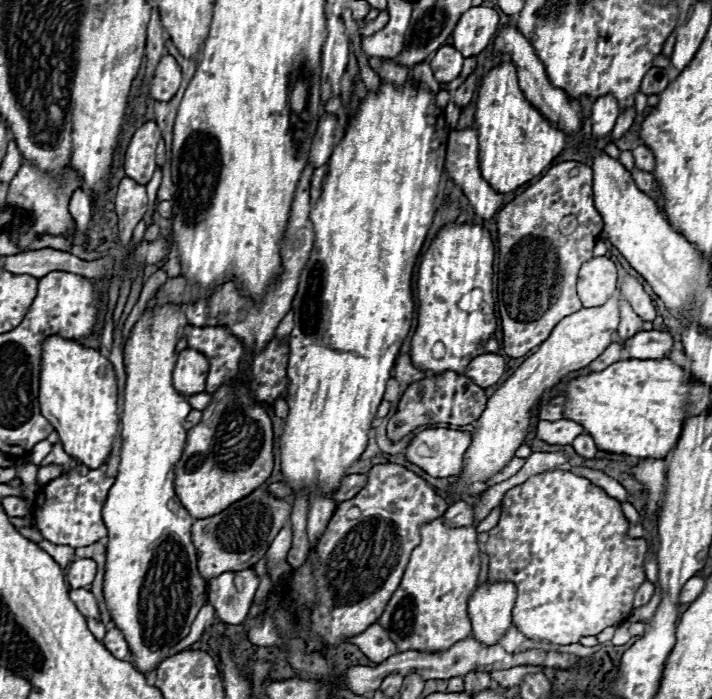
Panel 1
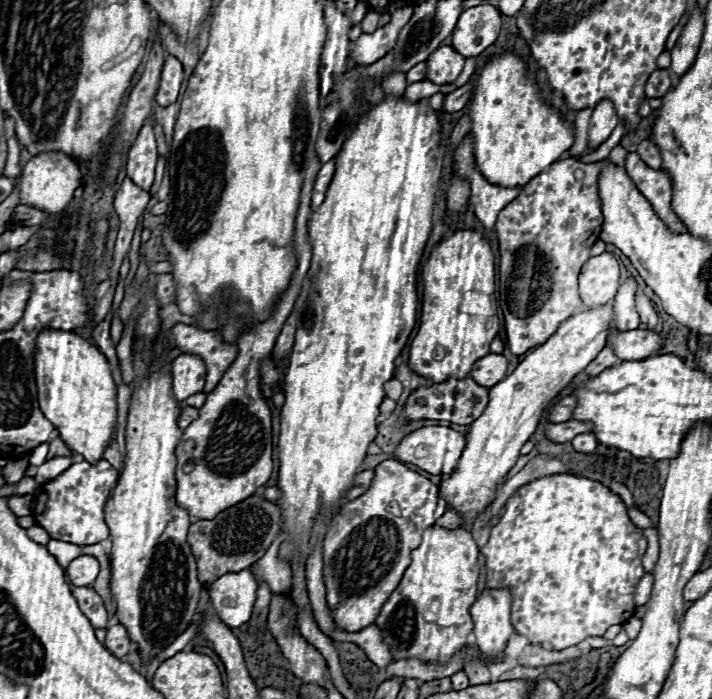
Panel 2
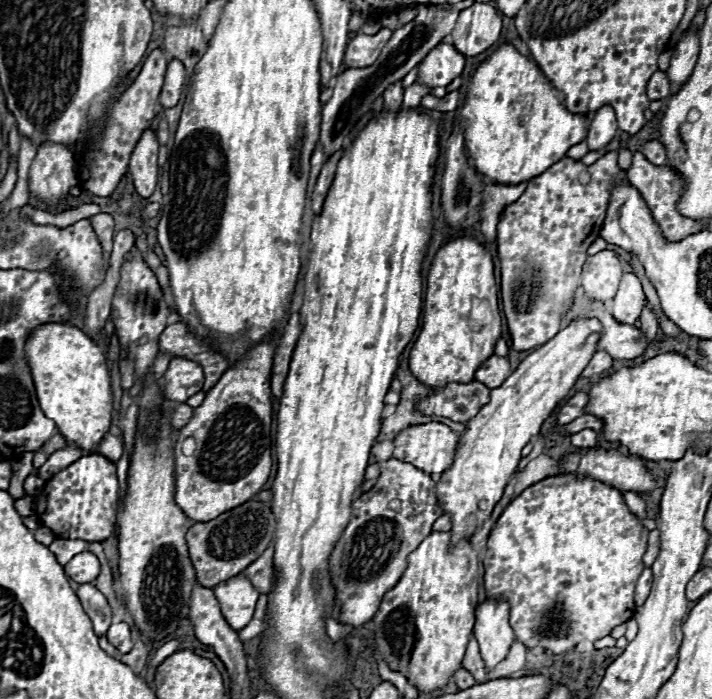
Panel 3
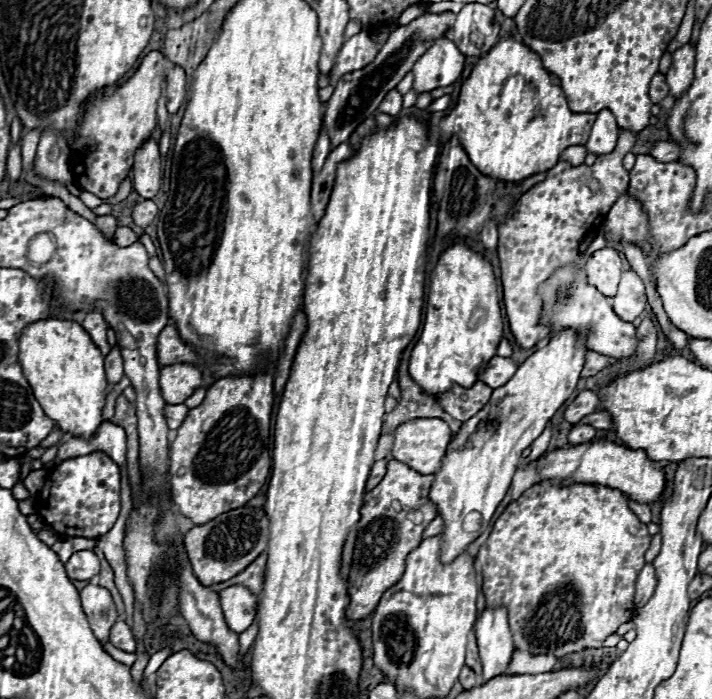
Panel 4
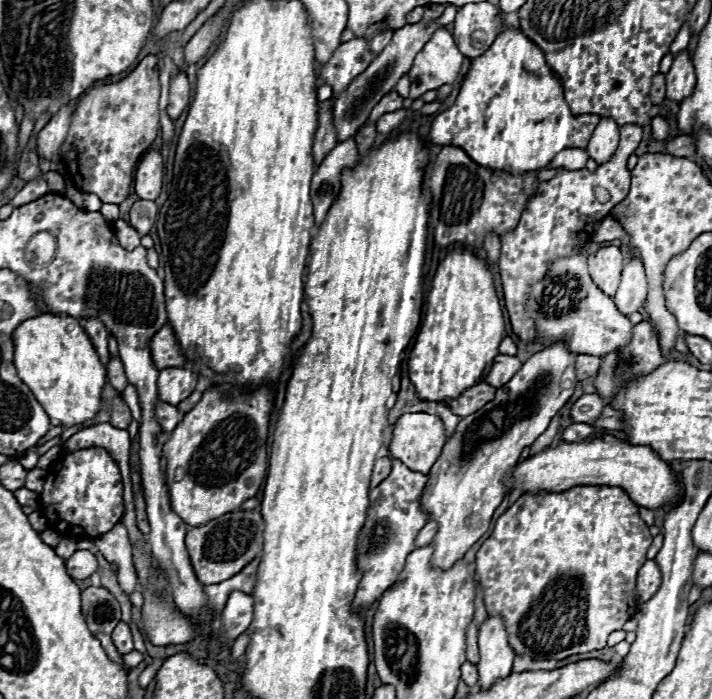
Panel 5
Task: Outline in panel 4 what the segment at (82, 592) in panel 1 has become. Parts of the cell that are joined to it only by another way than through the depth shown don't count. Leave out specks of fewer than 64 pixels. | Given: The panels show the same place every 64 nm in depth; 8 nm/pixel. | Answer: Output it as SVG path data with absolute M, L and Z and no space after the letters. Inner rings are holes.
M88 584L84 590L80 590L80 600L82 600L82 608L86 612L86 618L90 622L90 628L94 630L94 636L102 644L108 644L110 628L118 622L116 604L114 604L110 592L102 586Z

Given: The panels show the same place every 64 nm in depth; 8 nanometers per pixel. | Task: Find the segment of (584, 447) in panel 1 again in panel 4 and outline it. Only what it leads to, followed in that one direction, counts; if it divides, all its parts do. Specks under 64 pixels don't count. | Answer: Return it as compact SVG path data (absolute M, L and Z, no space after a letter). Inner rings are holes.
M580 424L580 426L574 426L574 428L570 430L568 442L570 442L570 444L584 444L584 442L590 442L590 440L594 438L594 434L596 434L596 430L594 430L592 426Z

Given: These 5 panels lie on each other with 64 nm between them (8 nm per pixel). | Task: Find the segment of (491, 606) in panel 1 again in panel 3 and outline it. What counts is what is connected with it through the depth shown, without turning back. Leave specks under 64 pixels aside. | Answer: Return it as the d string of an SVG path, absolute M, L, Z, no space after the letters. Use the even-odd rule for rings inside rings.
M486 600L476 608L474 636L480 644L486 672L508 656L508 650L514 642L514 632L508 624L508 610L510 606L502 600Z

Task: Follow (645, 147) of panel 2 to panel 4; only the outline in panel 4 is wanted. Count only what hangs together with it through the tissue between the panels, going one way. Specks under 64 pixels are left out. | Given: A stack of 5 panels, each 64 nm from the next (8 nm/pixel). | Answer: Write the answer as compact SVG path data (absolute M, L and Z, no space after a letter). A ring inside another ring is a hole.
M658 142L654 148L652 148L652 152L650 152L656 160L660 160L660 162L670 162L670 160L678 160L680 158L680 154L682 154L682 148L680 148L680 144L676 144L676 142Z

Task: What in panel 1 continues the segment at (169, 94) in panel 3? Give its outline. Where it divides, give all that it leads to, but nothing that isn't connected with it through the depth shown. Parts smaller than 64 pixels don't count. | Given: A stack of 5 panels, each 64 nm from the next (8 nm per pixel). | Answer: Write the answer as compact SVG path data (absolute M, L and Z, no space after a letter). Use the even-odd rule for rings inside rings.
M162 56L150 86L150 98L158 102L170 102L178 92L180 82L182 82L182 72L178 62L172 56Z

